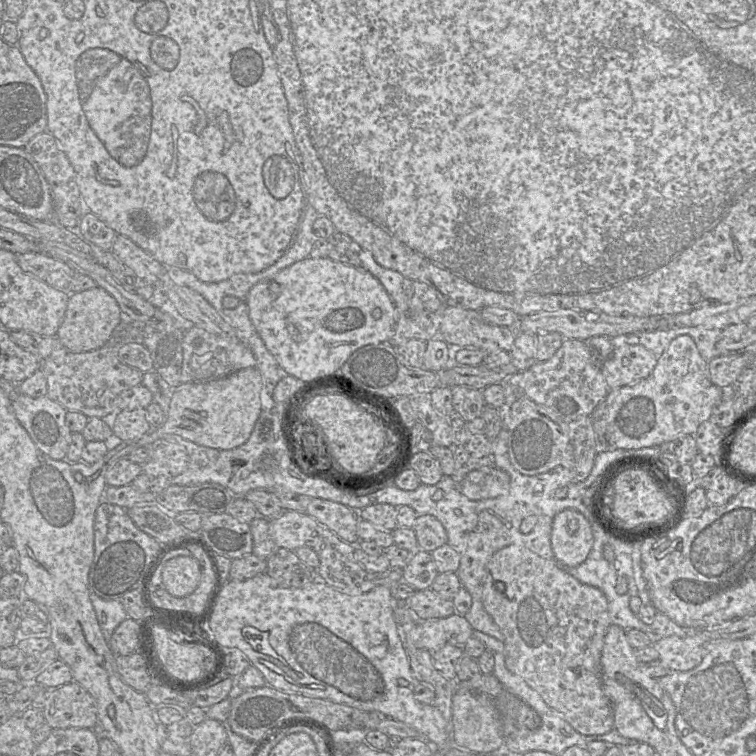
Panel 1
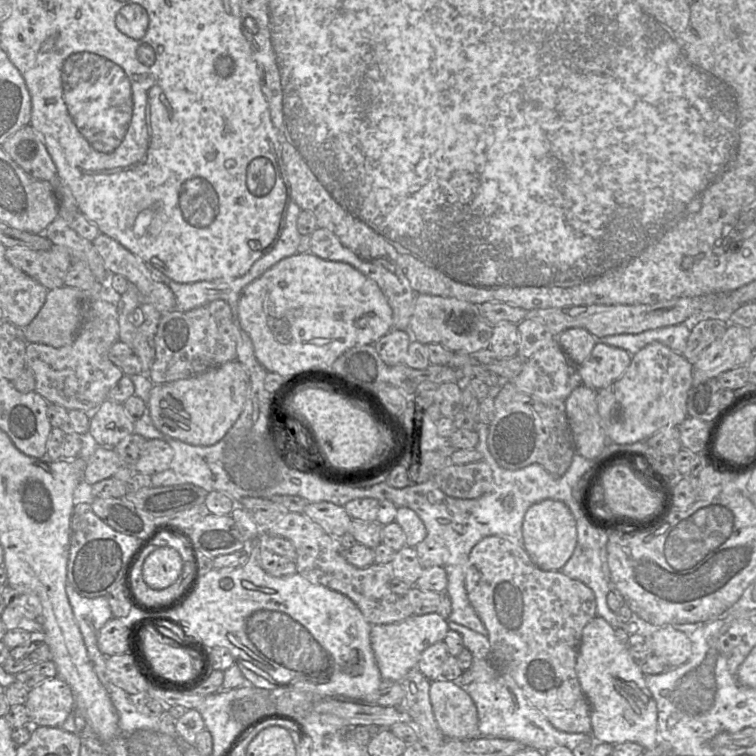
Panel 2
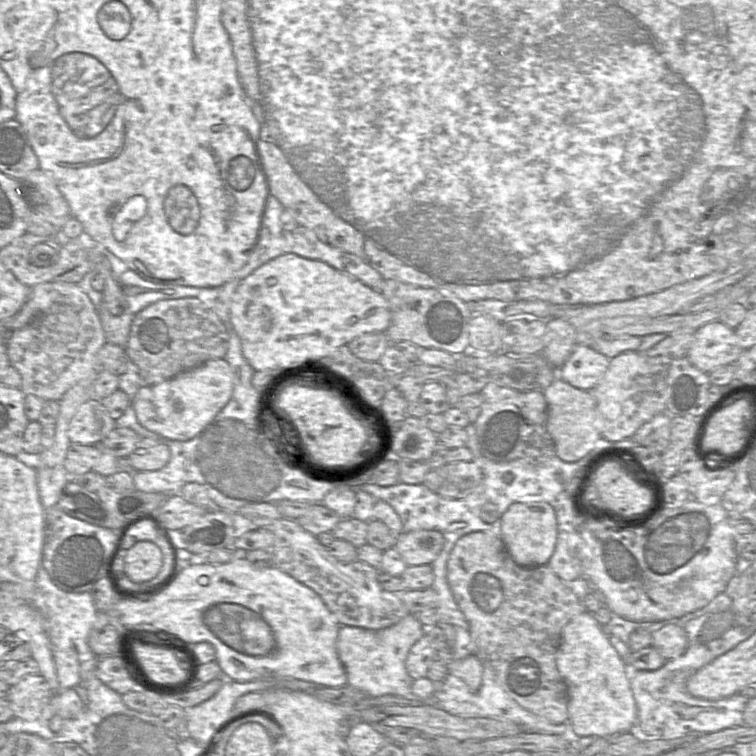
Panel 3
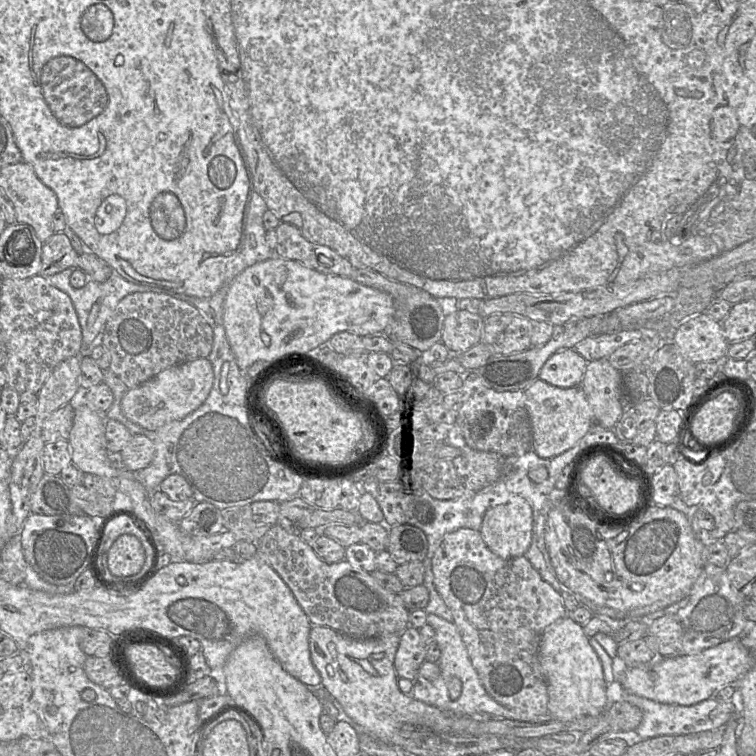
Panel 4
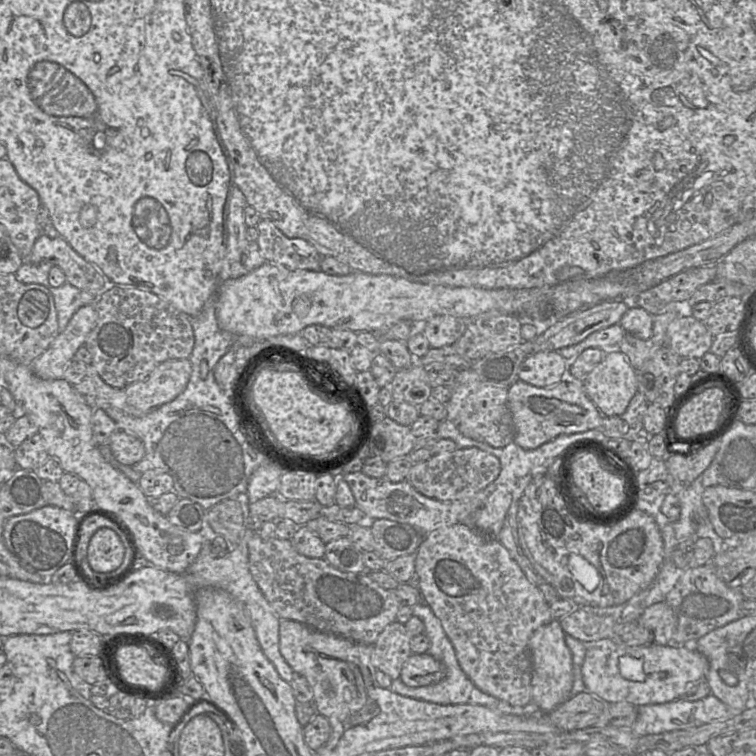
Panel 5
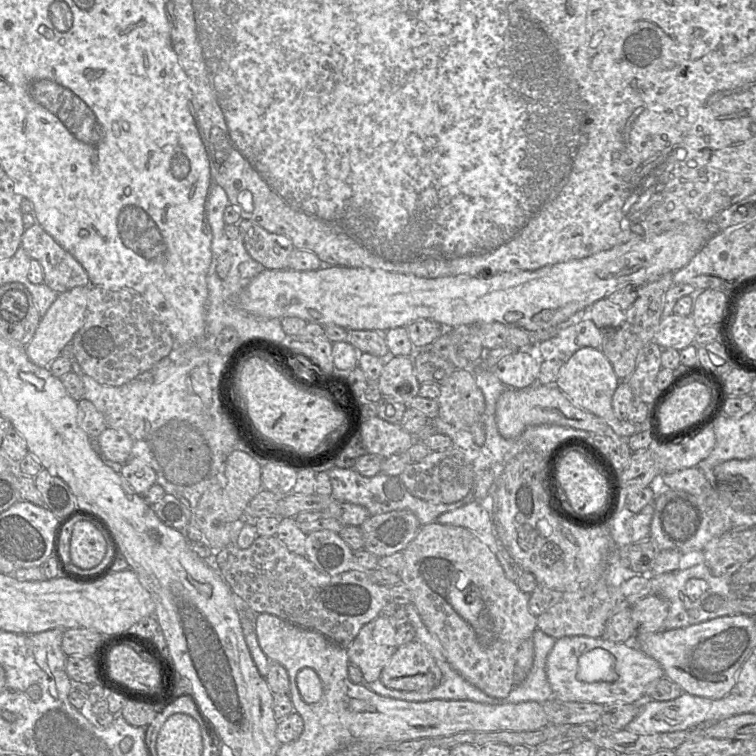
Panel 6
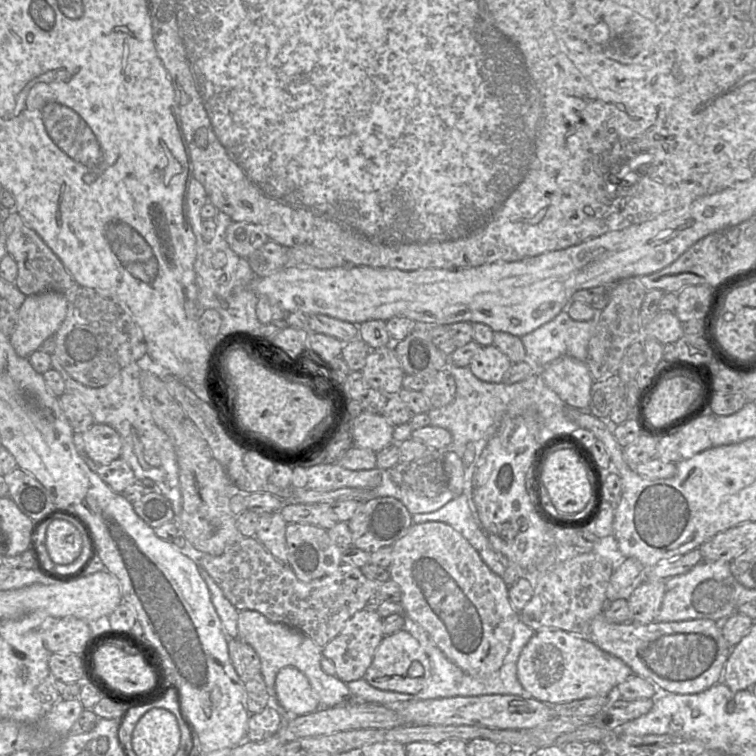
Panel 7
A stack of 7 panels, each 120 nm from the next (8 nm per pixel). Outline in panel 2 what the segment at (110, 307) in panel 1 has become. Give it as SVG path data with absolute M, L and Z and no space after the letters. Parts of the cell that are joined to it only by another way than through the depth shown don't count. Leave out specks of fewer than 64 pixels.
M63 286L48 291L45 302L33 321L22 328L24 340L52 347L70 345L76 338L83 321L83 306L89 294L79 288Z

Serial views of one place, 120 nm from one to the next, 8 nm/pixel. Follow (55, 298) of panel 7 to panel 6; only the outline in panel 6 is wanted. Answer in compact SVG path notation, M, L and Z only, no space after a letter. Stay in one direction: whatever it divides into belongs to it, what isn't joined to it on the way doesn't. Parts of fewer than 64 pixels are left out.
M80 286L58 294L56 300L41 317L33 338L23 347L29 360L42 368L48 368L61 355L61 351L71 343L74 335L84 324L87 294L88 287Z

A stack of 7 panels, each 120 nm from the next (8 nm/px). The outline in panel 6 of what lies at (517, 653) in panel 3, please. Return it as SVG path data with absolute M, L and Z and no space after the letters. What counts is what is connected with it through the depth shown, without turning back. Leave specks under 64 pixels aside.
M436 521L422 525L415 538L402 551L402 554L404 557L404 565L398 574L401 583L410 591L411 604L416 607L421 620L426 625L428 630L441 643L451 665L466 680L484 691L486 694L495 698L506 698L517 685L514 681L514 666L517 663L518 649L526 639L530 638L535 624L537 624L537 616L529 610L529 594L520 590L514 581L506 577L495 554L473 532L464 527L441 524Z

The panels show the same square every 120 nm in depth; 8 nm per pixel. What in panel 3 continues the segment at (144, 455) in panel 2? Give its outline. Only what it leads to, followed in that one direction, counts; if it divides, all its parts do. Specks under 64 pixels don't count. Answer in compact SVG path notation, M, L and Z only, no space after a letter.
M141 437L128 459L135 471L157 471L169 462L170 450L164 443Z

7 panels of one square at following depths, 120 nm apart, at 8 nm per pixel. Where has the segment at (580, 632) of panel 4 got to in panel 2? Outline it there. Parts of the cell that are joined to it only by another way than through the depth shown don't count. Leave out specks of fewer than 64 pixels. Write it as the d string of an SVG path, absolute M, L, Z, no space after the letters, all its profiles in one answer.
M599 616L593 618L583 629L576 672L591 707L592 741L613 745L634 742L646 750L658 745L657 704L645 683L645 674L641 671L638 661L631 655L628 644L621 642L616 636L616 629Z

